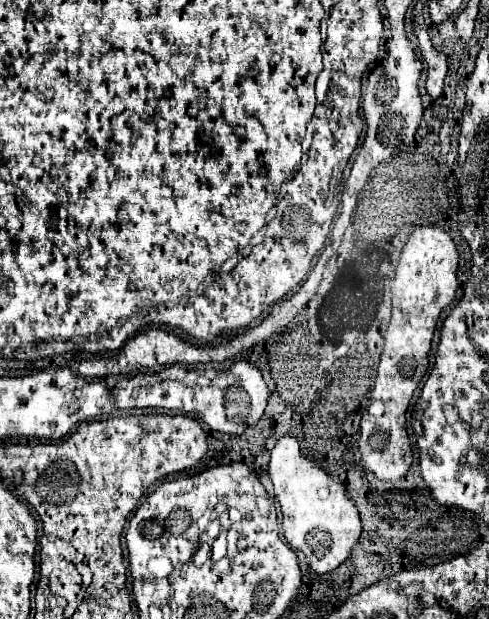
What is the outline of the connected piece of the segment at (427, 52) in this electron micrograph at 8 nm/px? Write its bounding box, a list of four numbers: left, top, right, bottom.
[415,27,447,99]

